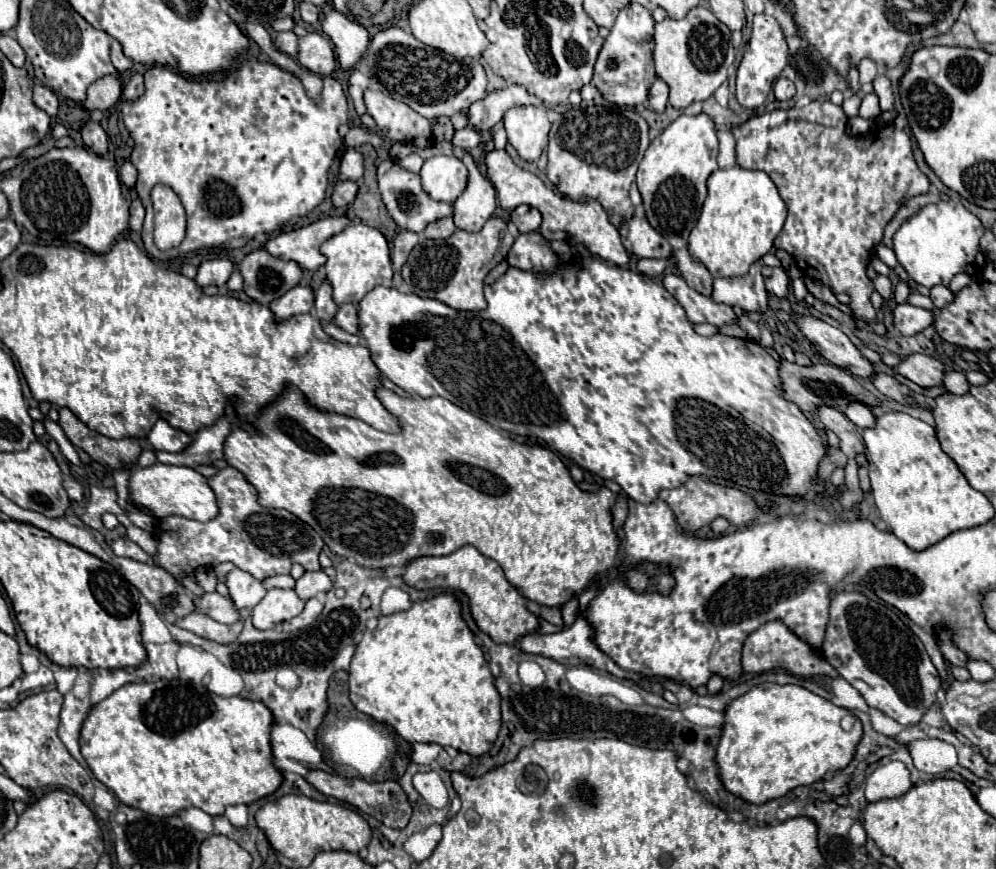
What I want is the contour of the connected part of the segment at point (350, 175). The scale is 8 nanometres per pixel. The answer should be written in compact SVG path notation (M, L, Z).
M355 148L347 150L341 158L341 180L361 180L363 176L363 154L357 152Z

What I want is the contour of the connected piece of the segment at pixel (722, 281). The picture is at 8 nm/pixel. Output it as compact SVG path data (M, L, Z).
M761 262L751 264L751 270L745 276L715 278L713 300L729 306L739 306L745 312L765 312L767 290L761 276Z

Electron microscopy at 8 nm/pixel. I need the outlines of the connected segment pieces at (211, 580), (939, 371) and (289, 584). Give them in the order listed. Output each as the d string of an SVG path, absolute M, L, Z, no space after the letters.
M199 568L195 572L195 578L205 592L211 593L216 591L218 580L212 568Z
M909 354L905 356L899 366L895 368L901 376L905 376L907 380L923 386L923 388L931 388L931 386L941 386L943 384L943 364L931 356L925 354Z
M285 574L285 576L271 576L267 580L263 580L263 586L269 590L269 588L293 588L295 586L295 580Z

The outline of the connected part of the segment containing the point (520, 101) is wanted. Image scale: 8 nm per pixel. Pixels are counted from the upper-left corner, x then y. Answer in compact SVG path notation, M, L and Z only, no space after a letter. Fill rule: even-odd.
M511 84L511 86L503 88L503 90L493 90L493 92L485 94L485 98L471 104L469 110L465 110L465 112L469 114L471 126L475 130L491 130L495 124L501 122L503 114L509 108L525 106L525 104L543 106L545 110L549 110L549 106L541 98L527 92L527 88L523 88L519 84Z

